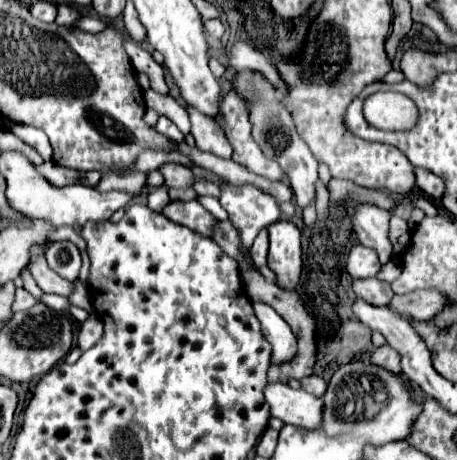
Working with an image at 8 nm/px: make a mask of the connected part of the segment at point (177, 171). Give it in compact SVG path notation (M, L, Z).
M166 163L160 167L160 173L166 179L166 187L176 187L176 189L184 189L184 187L192 187L194 183L194 175L190 169L182 167L182 165L174 165L174 163Z

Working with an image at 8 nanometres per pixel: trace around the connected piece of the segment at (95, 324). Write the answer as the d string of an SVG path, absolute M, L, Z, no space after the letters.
M90 315L84 325L80 327L80 333L78 333L78 347L82 351L88 351L92 345L96 345L102 337L102 329L104 329L104 323L96 317L96 315Z

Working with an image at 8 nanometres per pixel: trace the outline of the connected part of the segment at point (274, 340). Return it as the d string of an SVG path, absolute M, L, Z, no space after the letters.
M254 303L254 311L262 323L264 337L272 345L272 365L282 365L292 361L292 357L296 357L298 353L298 343L290 325L264 303Z

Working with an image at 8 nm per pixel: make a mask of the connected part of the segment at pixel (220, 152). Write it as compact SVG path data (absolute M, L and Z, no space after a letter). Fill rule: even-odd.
M188 107L188 113L190 113L190 121L192 121L190 133L196 139L196 147L204 149L204 151L212 151L214 155L218 155L222 159L230 159L232 145L224 137L222 129L210 117L202 115L194 107Z

